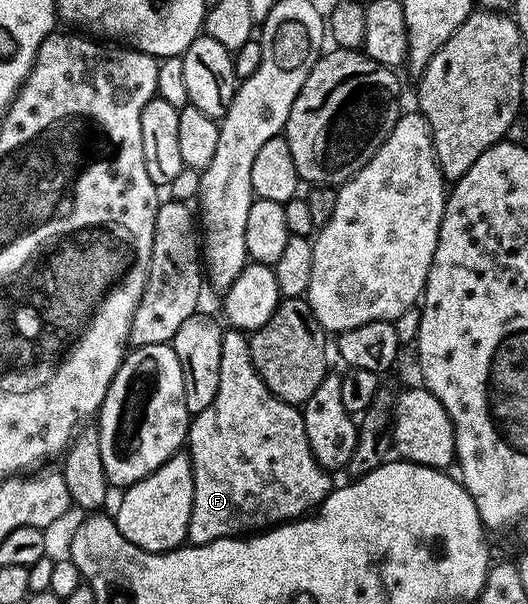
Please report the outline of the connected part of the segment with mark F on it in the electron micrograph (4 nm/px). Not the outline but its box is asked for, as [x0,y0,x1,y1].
[186,330,334,544]

